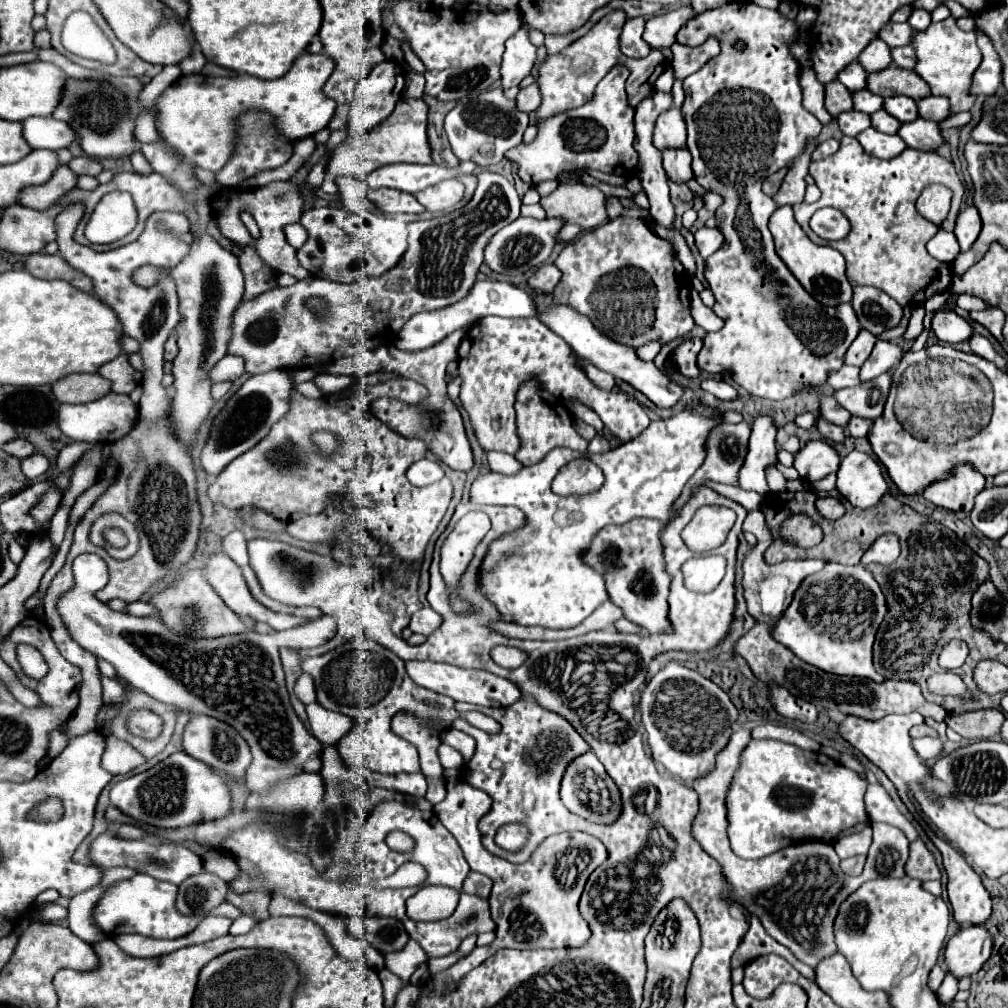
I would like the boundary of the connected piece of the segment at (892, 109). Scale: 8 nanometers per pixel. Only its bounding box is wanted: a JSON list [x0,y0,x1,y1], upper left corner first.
[884,95,918,123]

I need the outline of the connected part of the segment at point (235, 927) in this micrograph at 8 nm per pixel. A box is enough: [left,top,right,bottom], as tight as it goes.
[230,915,258,935]

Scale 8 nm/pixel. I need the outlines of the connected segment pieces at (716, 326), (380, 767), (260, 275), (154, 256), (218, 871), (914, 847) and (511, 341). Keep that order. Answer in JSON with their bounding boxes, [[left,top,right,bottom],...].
[[690,289,724,331],[302,635,500,773],[238,245,276,301],[55,203,188,421],[200,849,238,883],[904,839,940,881],[458,317,650,453]]

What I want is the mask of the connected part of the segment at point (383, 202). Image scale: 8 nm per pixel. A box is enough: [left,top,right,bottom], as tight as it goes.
[368,189,424,215]

